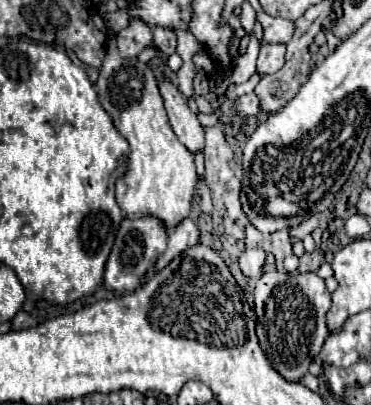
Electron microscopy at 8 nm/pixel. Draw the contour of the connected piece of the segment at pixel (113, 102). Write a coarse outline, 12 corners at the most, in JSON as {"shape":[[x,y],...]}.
{"shape":[[111,39],[97,79],[131,147],[115,183],[129,219],[189,213],[193,153],[169,125],[151,65]]}

